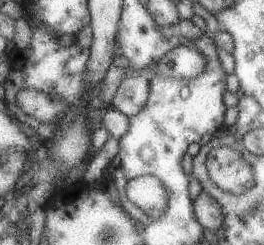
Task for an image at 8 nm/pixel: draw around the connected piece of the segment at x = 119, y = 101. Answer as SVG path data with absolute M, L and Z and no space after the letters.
M142 74L123 78L110 101L111 108L118 110L126 117L137 114L148 99L150 80L150 75L149 78L145 78Z

